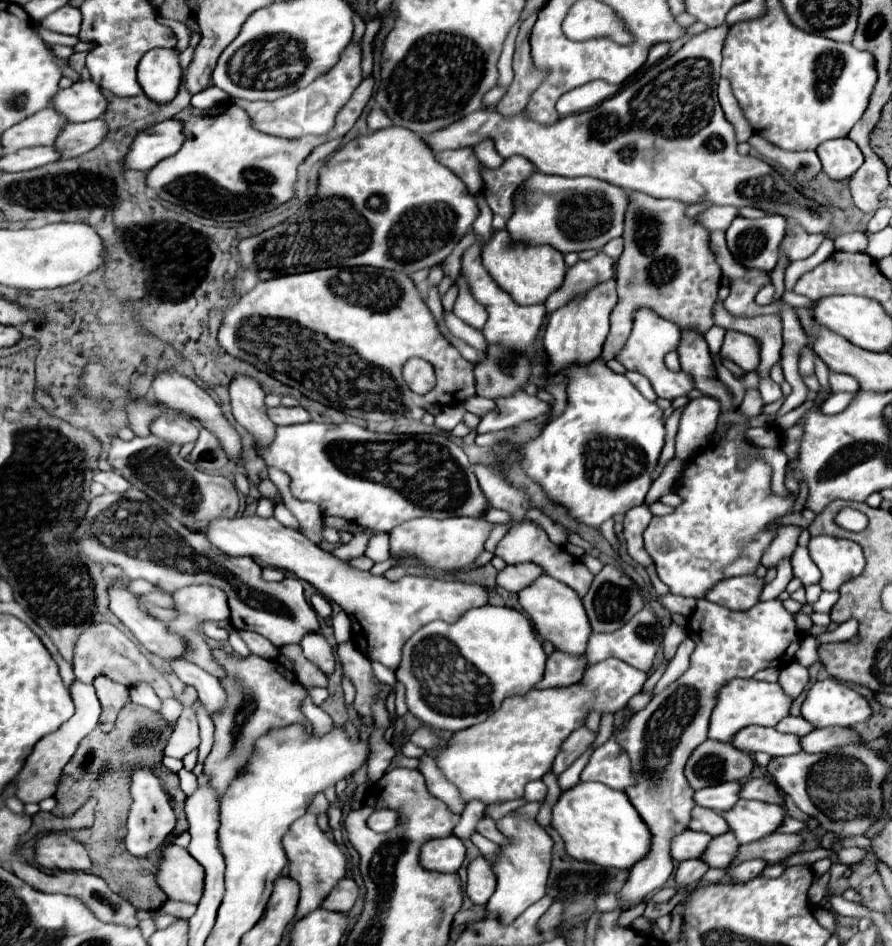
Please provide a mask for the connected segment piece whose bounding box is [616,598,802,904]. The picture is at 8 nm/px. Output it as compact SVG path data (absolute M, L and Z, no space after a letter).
M702 598L692 618L688 618L688 630L688 636L696 642L690 668L666 690L656 694L644 710L636 712L616 736L632 760L632 772L636 772L638 780L626 794L652 834L648 854L630 868L628 884L618 896L632 904L642 902L650 892L662 888L672 874L670 840L688 828L694 808L694 790L684 780L684 764L692 748L708 738L708 722L720 688L734 678L752 678L758 670L790 664L802 642L794 614L778 598L760 602L746 612L732 612Z

